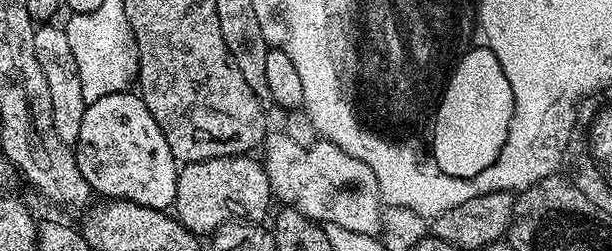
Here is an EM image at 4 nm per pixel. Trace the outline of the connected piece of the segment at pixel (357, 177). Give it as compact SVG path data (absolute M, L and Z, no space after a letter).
M284 133L268 134L265 139L267 159L262 160L269 177L271 194L280 204L293 207L320 225L341 225L353 233L375 235L380 230L384 208L379 198L377 177L369 165L349 157L345 149L326 141L306 147L291 141Z

